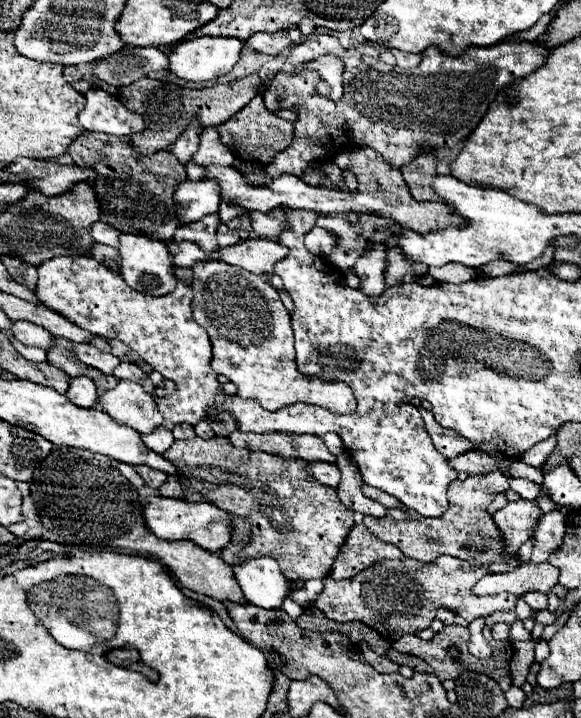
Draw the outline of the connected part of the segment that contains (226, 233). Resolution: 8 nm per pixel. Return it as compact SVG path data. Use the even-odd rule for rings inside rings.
M226 224L218 226L218 246L220 248L238 244L240 240L246 240L246 238L248 238L248 232L244 232L244 230L230 230Z

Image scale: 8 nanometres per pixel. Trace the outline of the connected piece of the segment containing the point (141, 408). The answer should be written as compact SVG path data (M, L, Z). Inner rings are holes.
M118 382L114 390L98 398L98 406L116 422L134 428L140 434L150 434L162 426L162 414L154 398L136 382Z

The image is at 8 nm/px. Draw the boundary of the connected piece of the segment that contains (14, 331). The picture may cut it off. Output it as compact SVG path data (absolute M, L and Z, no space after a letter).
M16 320L10 328L10 336L26 346L42 346L42 348L52 346L52 334L28 320Z

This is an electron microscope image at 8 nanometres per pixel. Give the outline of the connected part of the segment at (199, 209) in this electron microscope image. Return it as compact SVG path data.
M212 178L198 182L184 182L176 188L176 204L180 204L180 216L186 222L196 222L212 212L218 212L220 206L220 186Z

